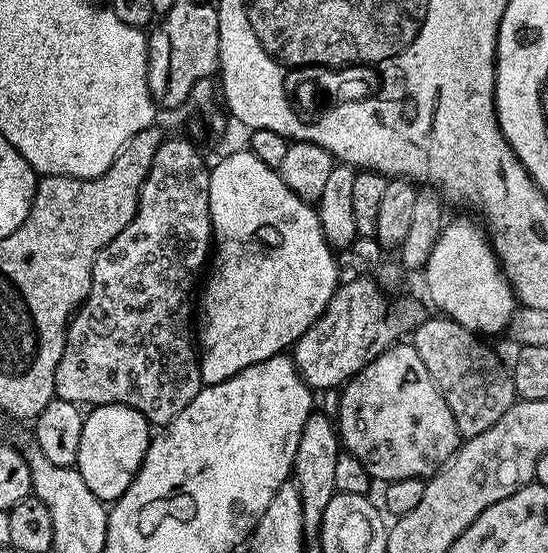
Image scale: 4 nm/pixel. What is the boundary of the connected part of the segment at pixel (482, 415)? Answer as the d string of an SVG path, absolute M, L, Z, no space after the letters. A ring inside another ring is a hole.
M443 315L423 318L413 330L410 344L418 352L419 359L430 372L435 385L442 391L447 406L455 417L455 425L459 429L461 438L470 439L480 435L488 427L492 427L509 410L516 400L516 388L513 385L511 370L500 361L499 357L481 341L477 334L462 327L461 324Z

